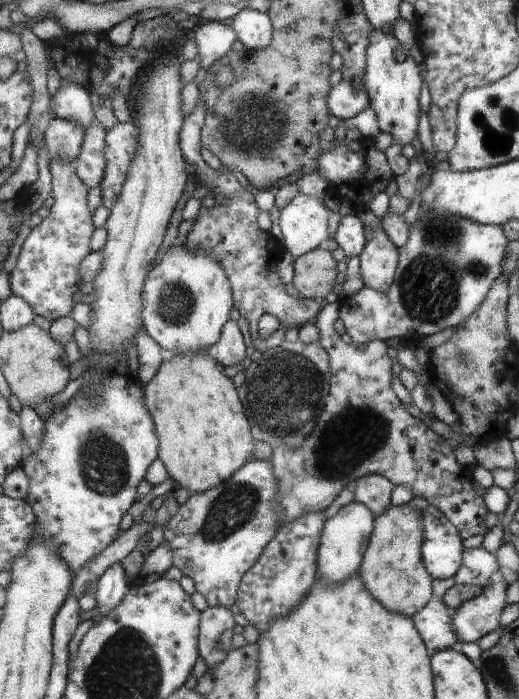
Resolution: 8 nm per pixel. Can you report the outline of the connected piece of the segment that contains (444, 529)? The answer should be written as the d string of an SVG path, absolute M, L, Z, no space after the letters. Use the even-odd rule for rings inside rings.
M432 505L420 510L422 514L422 562L432 578L452 578L462 568L462 540L459 529L447 515Z

